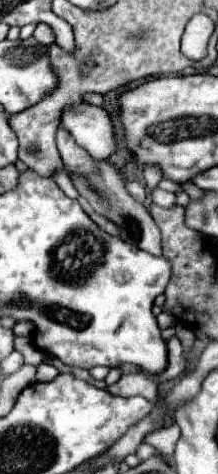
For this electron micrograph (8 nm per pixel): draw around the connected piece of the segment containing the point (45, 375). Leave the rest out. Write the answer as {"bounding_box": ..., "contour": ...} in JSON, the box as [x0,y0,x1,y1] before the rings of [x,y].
{"bounding_box":[36,362,58,382],"contour":[[[42,362],[42,364],[38,366],[38,372],[36,372],[36,382],[50,382],[50,380],[54,380],[56,376],[58,376],[58,370],[56,370],[52,364]]]}

